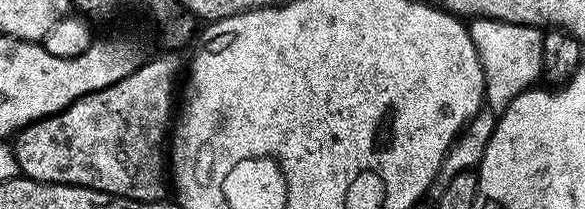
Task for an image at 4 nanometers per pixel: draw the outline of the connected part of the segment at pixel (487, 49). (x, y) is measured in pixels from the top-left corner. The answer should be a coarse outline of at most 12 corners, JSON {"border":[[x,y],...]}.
{"border":[[490,18],[467,28],[499,115],[541,78],[543,32]]}

